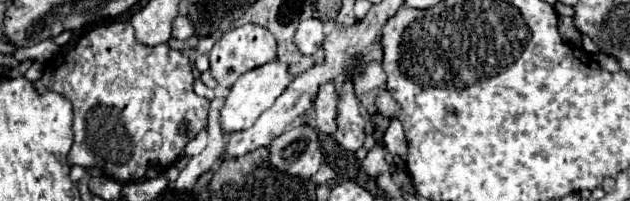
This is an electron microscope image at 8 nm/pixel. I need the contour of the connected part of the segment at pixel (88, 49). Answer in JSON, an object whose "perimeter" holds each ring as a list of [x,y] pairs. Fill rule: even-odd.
{"perimeter":[[[115,21],[99,25],[79,39],[73,51],[65,57],[49,61],[41,79],[35,81],[39,91],[51,89],[61,93],[73,103],[73,147],[69,151],[69,165],[97,167],[107,177],[119,183],[141,181],[149,169],[167,169],[179,161],[185,145],[207,127],[209,99],[197,97],[193,91],[195,75],[189,59],[169,45],[149,47],[135,39],[133,25],[129,21]]]}

